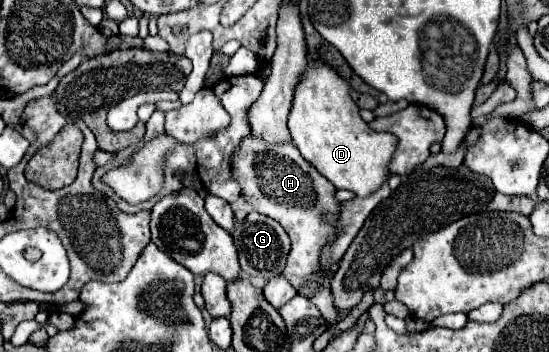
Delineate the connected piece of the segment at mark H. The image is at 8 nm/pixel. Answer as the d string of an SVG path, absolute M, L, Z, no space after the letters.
M246 137L234 153L234 159L240 163L232 165L232 173L242 187L244 199L262 215L276 219L292 239L292 249L282 275L294 287L306 283L316 273L320 249L332 235L332 227L326 225L320 215L322 211L336 213L340 209L340 203L334 199L334 187L302 159L292 143L266 145L264 141Z

